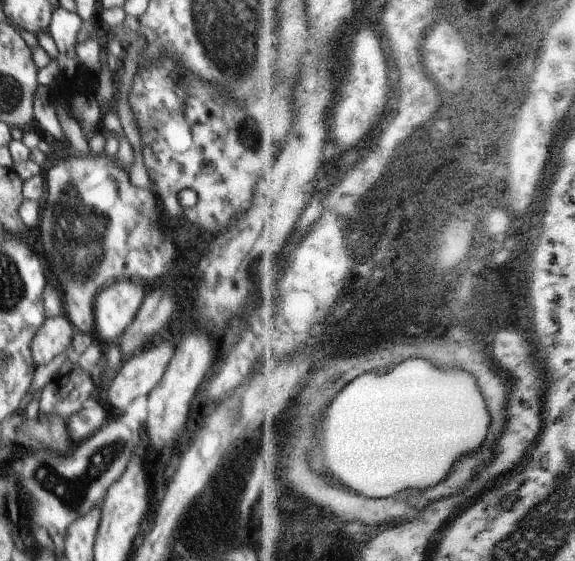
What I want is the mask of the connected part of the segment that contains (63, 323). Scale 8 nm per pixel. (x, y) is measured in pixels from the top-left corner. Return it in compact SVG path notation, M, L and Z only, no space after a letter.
M64 315L56 318L46 317L46 322L38 328L32 338L30 350L36 365L50 364L54 358L64 354L72 344L74 326Z

